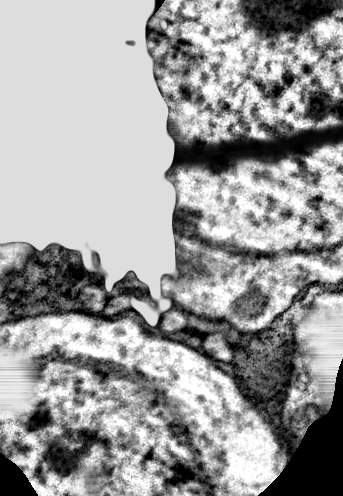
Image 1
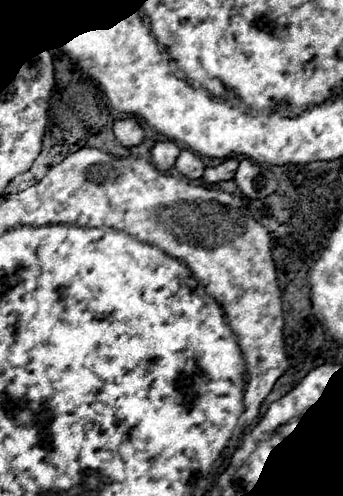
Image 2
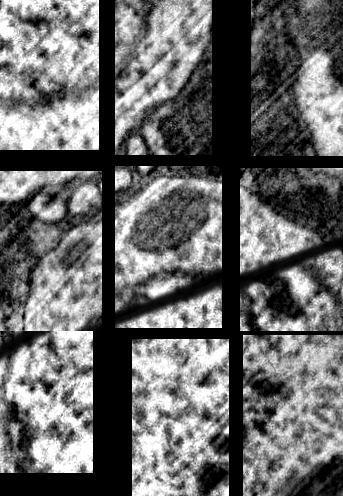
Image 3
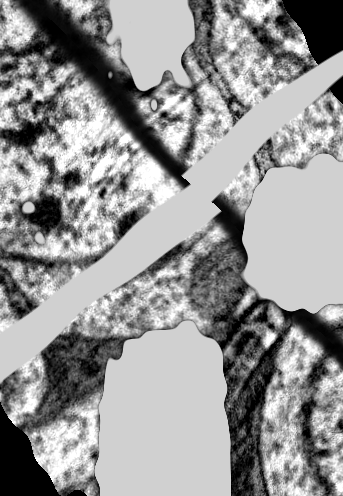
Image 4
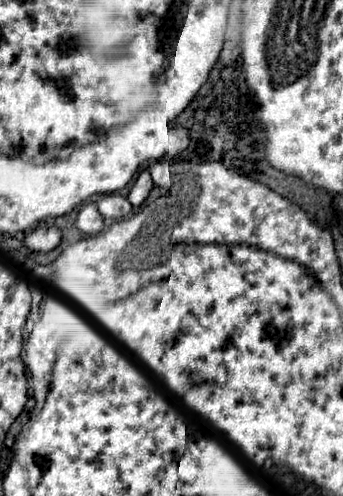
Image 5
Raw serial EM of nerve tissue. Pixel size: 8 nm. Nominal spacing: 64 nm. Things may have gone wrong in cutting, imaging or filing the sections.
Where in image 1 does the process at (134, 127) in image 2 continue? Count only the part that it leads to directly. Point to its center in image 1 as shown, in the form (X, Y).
(218, 347)

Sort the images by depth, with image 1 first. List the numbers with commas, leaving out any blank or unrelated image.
1, 5, 2, 4, 3

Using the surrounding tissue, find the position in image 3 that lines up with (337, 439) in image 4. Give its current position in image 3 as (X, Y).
(127, 2)

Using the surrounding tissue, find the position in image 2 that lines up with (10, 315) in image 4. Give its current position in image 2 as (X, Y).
(297, 387)

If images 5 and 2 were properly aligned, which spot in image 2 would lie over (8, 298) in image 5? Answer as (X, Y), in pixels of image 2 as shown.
(12, 156)

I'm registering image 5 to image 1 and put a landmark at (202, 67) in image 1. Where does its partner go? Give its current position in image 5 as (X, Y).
(295, 405)

